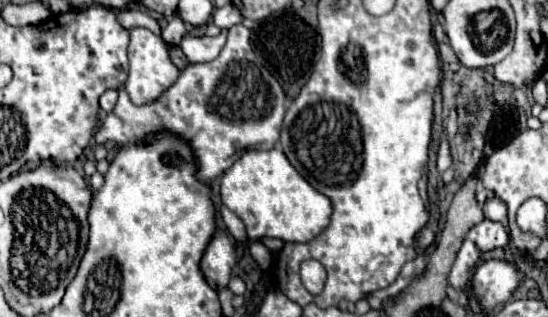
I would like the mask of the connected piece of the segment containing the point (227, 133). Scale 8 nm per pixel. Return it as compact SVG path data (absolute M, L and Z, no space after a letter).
M243 24L230 27L228 41L214 61L186 65L180 79L176 79L176 83L150 105L136 107L130 103L128 93L118 89L118 103L104 119L100 131L94 134L95 142L98 145L107 141L130 143L140 141L158 129L170 129L190 141L198 157L198 179L210 181L232 167L234 161L230 159L234 155L244 153L248 147L254 149L260 143L266 143L262 121L268 111L268 149L272 149L280 137L288 97L272 73L258 63L250 37L251 31Z

